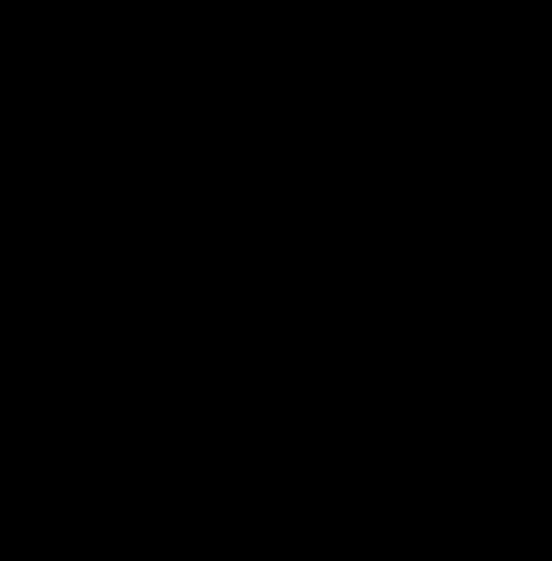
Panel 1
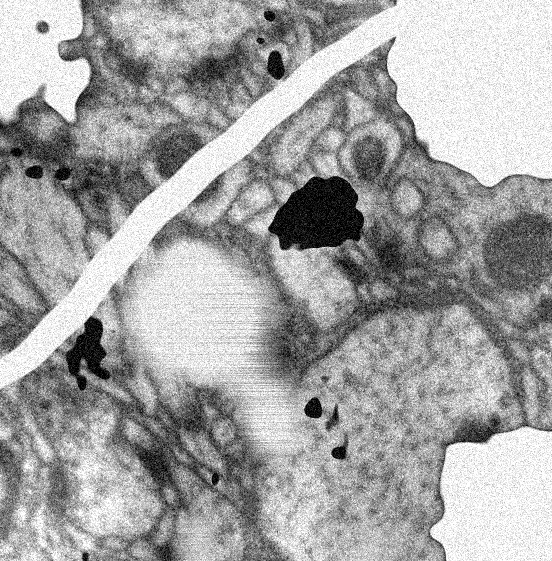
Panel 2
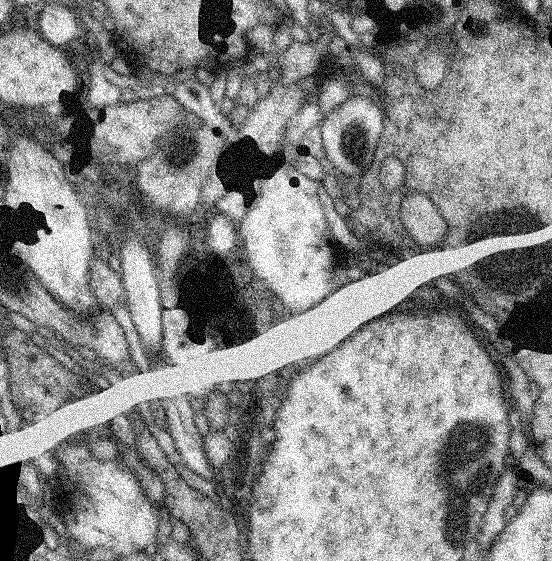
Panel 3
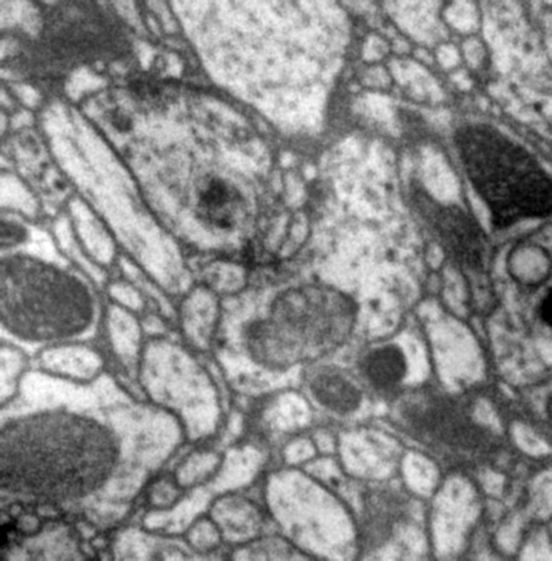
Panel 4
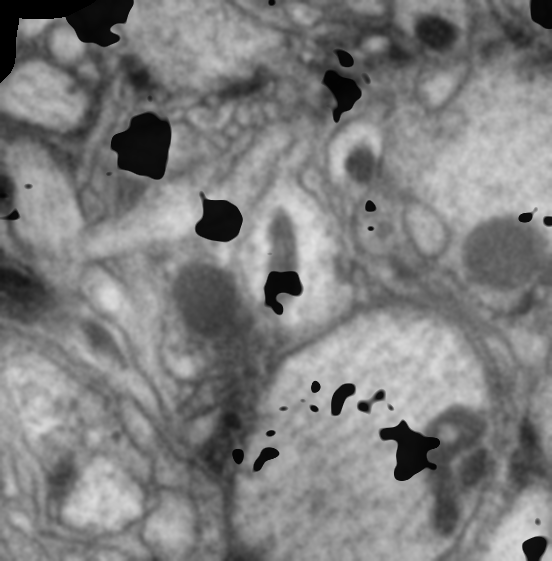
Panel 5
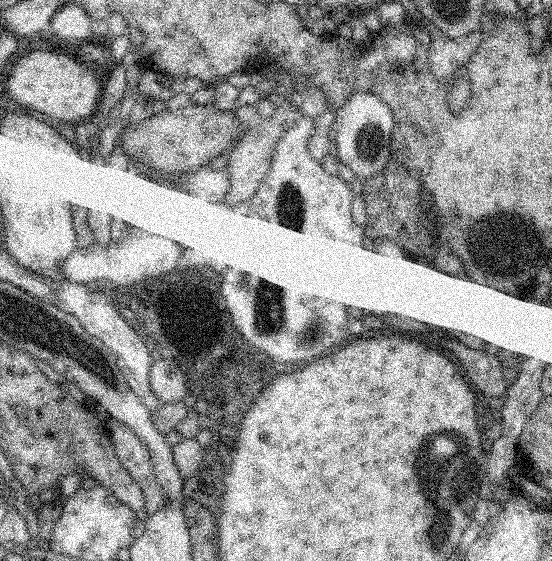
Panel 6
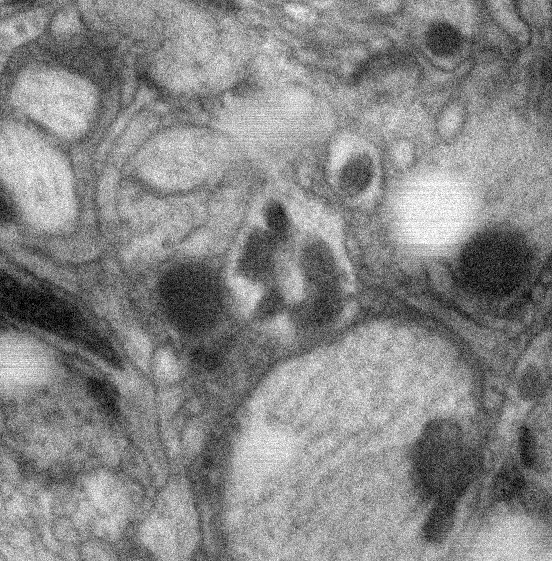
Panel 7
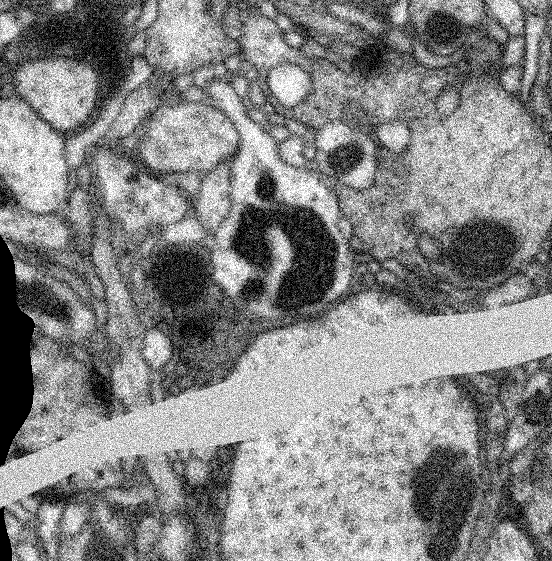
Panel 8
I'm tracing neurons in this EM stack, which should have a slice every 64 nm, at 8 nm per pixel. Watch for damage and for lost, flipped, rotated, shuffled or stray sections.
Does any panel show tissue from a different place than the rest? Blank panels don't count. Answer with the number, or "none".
4

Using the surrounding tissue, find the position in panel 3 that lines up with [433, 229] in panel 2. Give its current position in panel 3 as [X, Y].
[420, 208]

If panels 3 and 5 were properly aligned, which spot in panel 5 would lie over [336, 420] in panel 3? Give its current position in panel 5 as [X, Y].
[327, 395]

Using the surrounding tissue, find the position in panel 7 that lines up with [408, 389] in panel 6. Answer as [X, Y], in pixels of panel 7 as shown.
[416, 368]

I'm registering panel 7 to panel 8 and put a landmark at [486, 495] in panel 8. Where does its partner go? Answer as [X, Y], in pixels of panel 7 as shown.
[479, 473]

